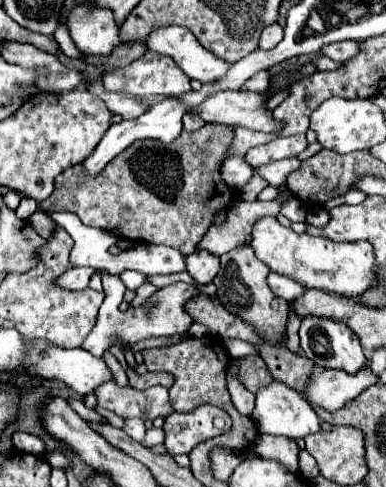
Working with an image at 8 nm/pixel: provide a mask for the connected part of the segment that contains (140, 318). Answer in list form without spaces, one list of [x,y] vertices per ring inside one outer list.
[[[101,272],[101,280],[105,299],[102,302],[102,306],[100,306],[96,326],[92,328],[92,332],[86,336],[84,344],[80,346],[86,352],[92,352],[92,356],[102,356],[112,346],[112,336],[120,336],[120,340],[124,340],[128,344],[134,344],[134,342],[140,342],[140,340],[150,338],[150,336],[186,334],[186,330],[190,328],[192,318],[186,314],[184,304],[190,298],[194,298],[194,296],[200,294],[192,284],[176,282],[176,284],[164,286],[164,288],[156,290],[140,308],[128,308],[126,312],[120,312],[119,304],[123,301],[126,287],[120,280],[119,275],[110,275],[106,272]]]

